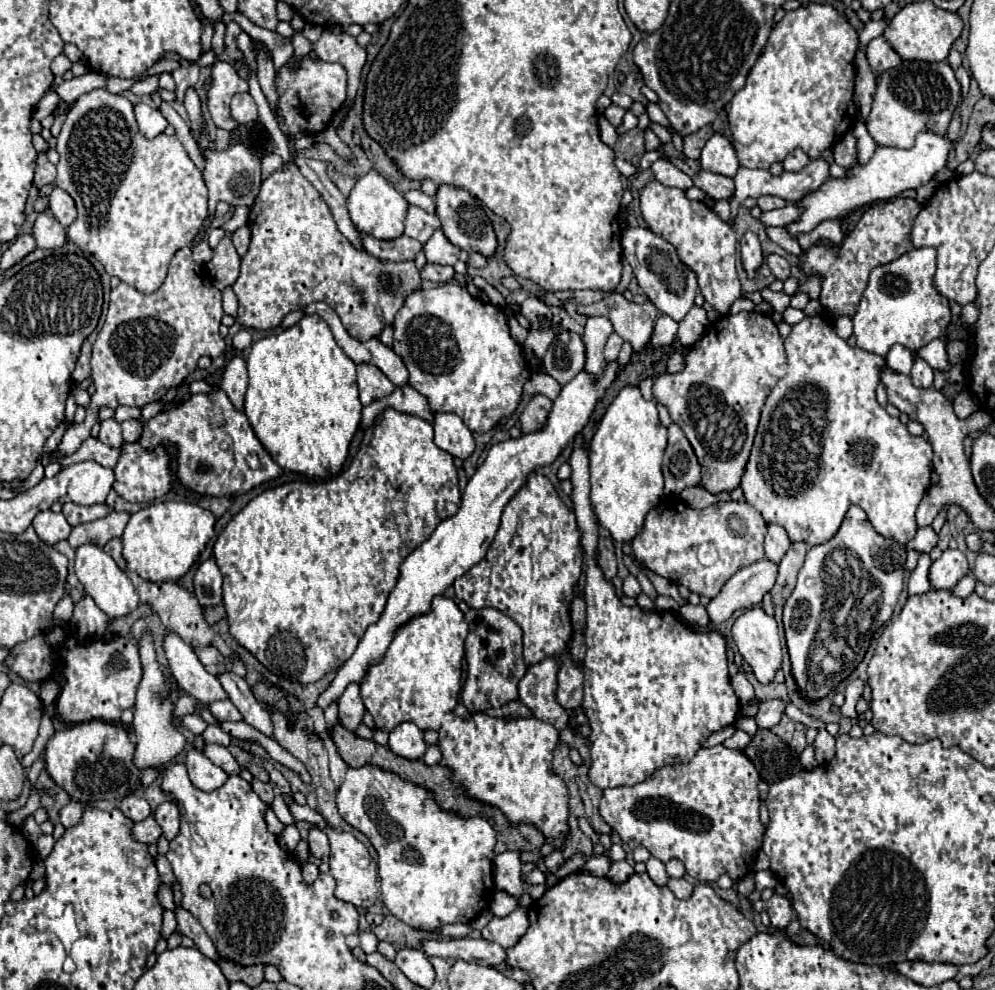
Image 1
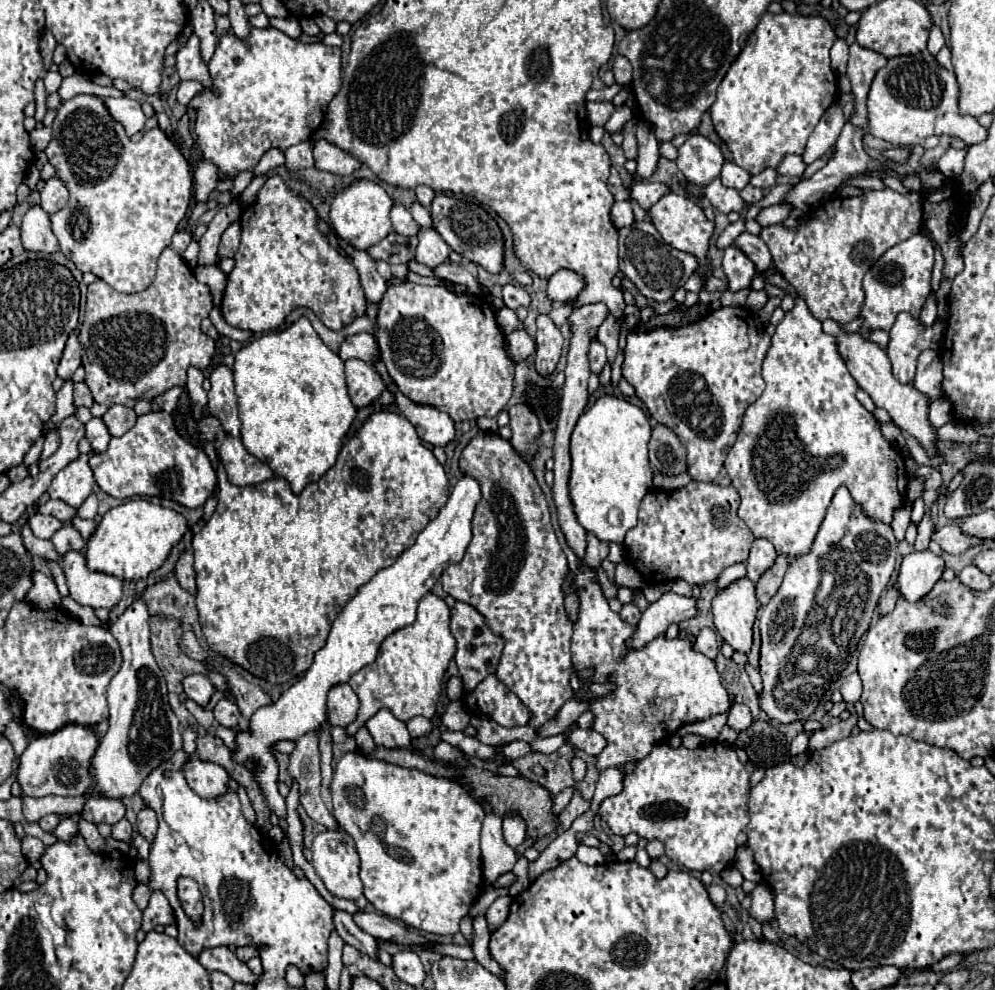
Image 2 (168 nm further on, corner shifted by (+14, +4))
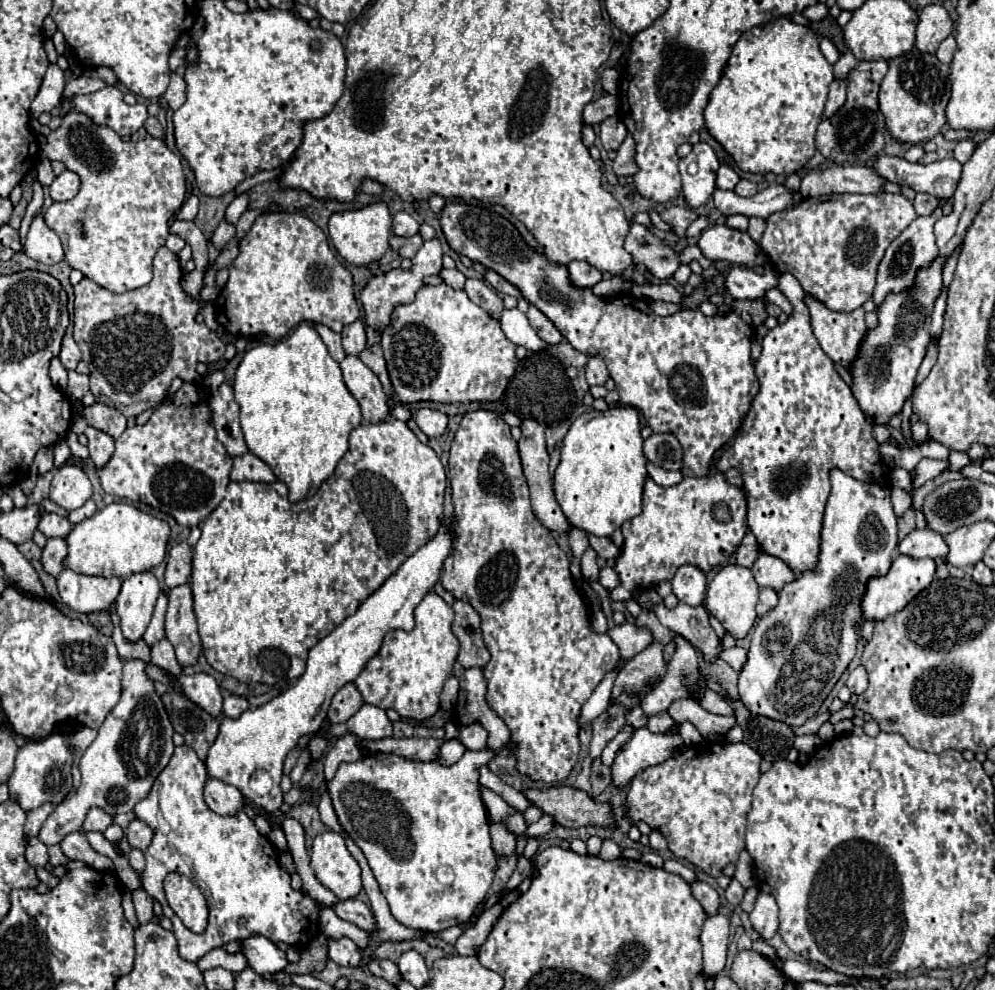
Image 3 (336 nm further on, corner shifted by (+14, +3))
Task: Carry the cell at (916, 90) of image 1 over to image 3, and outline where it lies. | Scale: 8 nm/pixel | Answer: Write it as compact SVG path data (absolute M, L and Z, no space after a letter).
M911 49L889 61L889 71L879 91L879 109L885 115L887 129L897 141L925 143L947 123L945 107L949 103L949 95L949 67L931 53Z

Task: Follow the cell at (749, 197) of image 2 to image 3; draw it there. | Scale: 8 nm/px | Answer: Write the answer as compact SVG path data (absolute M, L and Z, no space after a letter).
M741 179L741 181L735 185L733 193L737 193L739 197L751 197L751 195L757 193L757 185L751 183L751 181L747 181L747 179Z

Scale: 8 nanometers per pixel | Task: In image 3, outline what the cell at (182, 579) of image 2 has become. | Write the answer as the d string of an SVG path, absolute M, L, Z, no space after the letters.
M187 543L173 545L167 557L167 569L165 569L165 585L169 589L183 585L189 581L191 575L191 549Z

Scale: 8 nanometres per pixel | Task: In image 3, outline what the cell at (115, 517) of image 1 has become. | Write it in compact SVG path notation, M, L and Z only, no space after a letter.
M47 539L47 545L43 547L43 553L41 553L41 565L43 569L57 577L61 571L63 571L63 559L67 555L67 545L65 545L65 539Z

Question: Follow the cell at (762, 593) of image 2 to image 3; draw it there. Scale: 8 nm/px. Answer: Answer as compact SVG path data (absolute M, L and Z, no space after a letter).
M761 589L759 591L759 603L757 603L757 615L763 617L777 605L777 593L775 589Z

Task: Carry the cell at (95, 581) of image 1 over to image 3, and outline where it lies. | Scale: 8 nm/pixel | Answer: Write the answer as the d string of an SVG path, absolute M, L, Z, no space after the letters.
M63 569L57 579L61 601L77 613L107 611L121 589L119 577L89 577Z

